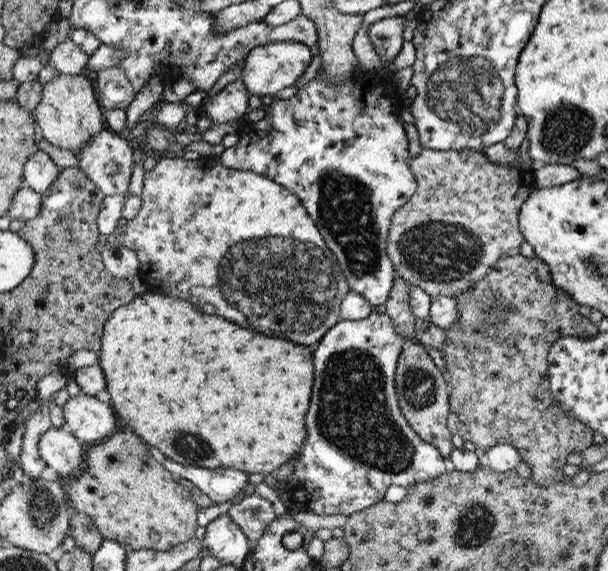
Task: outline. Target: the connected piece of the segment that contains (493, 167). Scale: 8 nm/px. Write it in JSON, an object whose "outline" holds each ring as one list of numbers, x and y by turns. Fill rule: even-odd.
{"outline":[[421,147,421,151,411,158,410,166,418,179,418,190,394,213,389,229,389,257,397,266,398,276,407,283,422,288,431,298,443,294,456,300,456,296,484,280,503,257,520,254,524,242,520,229,521,206,529,200,528,182,530,192,533,192,534,175,531,174,528,180,528,171,520,172,511,165,492,164,483,151,472,148,440,151]]}

